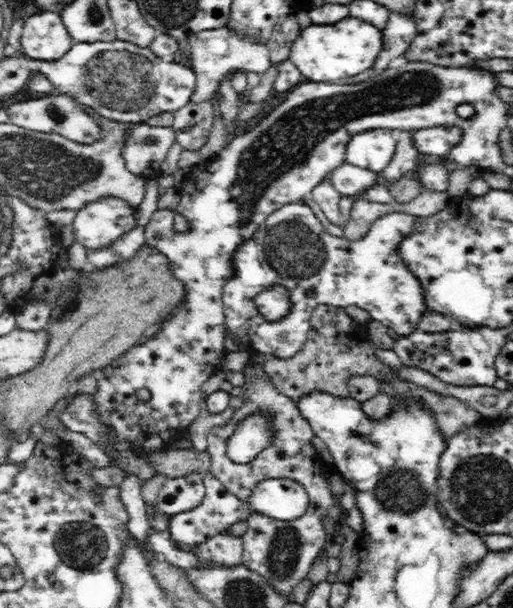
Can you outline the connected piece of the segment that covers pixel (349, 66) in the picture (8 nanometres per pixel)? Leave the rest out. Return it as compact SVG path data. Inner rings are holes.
M344 17L334 25L316 25L310 24L308 29L304 29L302 33L292 42L289 59L292 63L302 71L301 75L308 77L314 81L338 81L342 77L354 77L366 69L370 69L374 65L374 61L378 59L376 55L382 51L382 31L366 21L360 21L356 17Z

